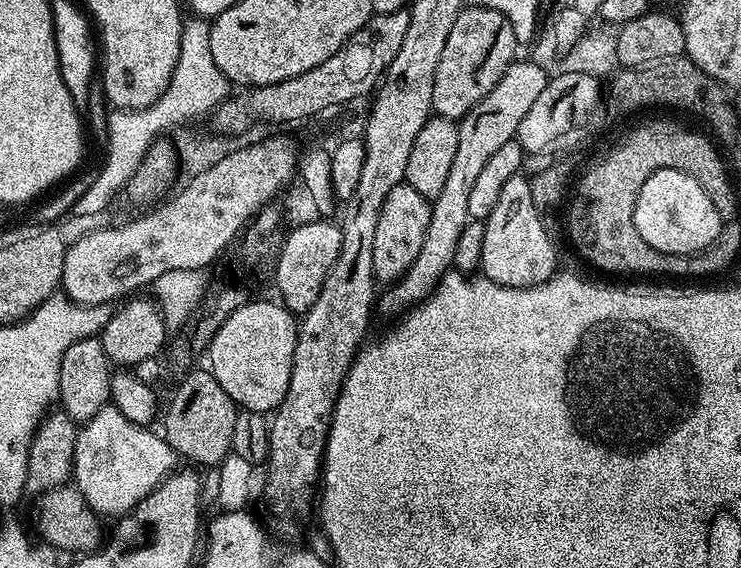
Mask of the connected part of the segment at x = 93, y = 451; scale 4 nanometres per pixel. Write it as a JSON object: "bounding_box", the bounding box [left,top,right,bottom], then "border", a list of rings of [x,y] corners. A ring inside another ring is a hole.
{"bounding_box":[71,406,178,518],"border":[[[109,406],[98,410],[94,418],[79,425],[74,446],[71,479],[101,518],[119,518],[136,508],[167,476],[178,468],[178,457],[163,435],[156,436],[147,427],[130,422],[122,410]]]}

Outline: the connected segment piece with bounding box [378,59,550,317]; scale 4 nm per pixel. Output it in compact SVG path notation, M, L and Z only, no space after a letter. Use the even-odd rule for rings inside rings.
M517 59L498 78L498 86L482 98L458 121L458 151L454 154L454 163L442 186L442 194L431 201L432 213L430 226L426 230L426 238L422 238L422 250L411 257L404 276L388 293L378 300L378 312L384 316L396 316L407 313L416 307L421 300L431 296L432 291L440 284L440 279L454 265L454 254L458 250L458 238L462 238L462 230L470 219L470 193L474 182L481 171L490 162L490 157L506 142L516 139L518 126L522 126L522 118L526 118L530 106L546 90L550 72L532 60Z

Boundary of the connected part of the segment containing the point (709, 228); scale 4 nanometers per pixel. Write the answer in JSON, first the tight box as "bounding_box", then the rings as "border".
{"bounding_box":[632,168,722,256],"border":[[[663,168],[650,174],[650,178],[642,182],[642,190],[636,192],[632,225],[654,250],[675,256],[694,256],[718,238],[722,221],[698,182],[682,170]]]}

